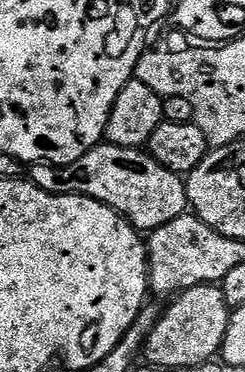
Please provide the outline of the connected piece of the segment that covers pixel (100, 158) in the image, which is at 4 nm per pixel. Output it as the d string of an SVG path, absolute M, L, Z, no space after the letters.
M104 141L69 165L54 167L52 163L37 163L30 171L30 182L45 189L45 193L84 195L101 201L140 233L150 233L161 225L169 225L169 221L181 217L189 207L184 176L165 169L165 165L158 163L150 153L137 147L118 147Z

